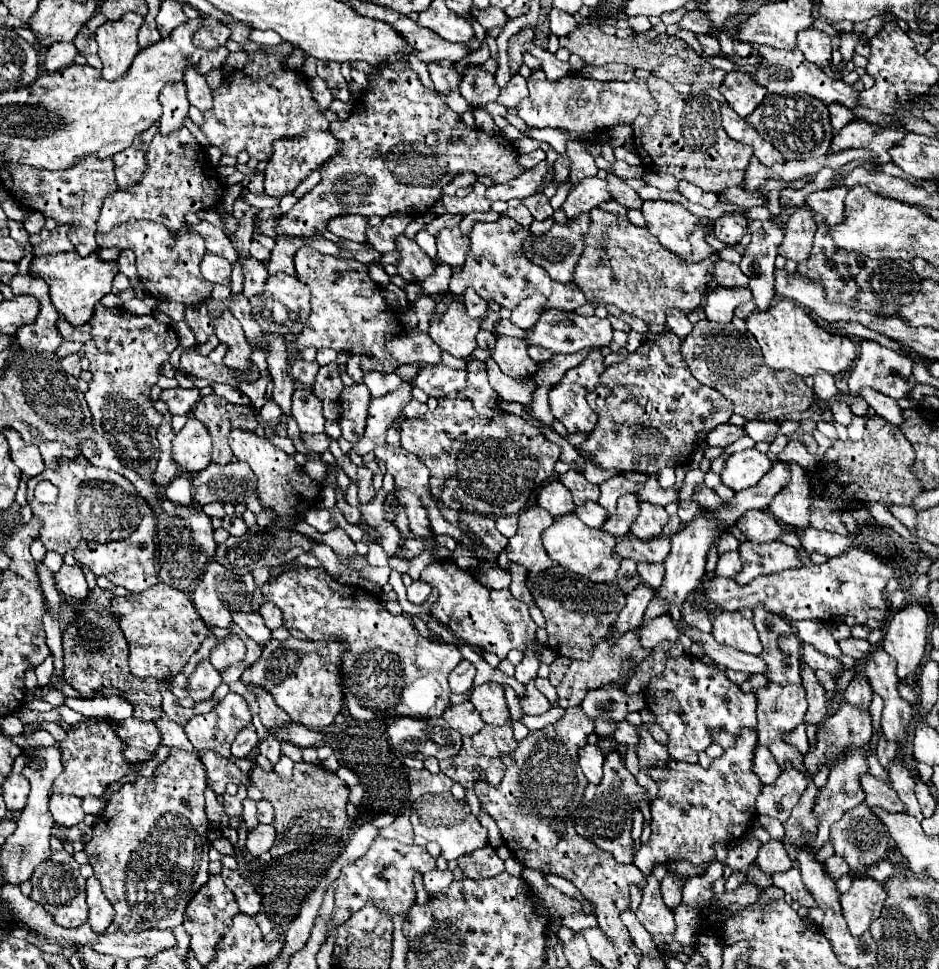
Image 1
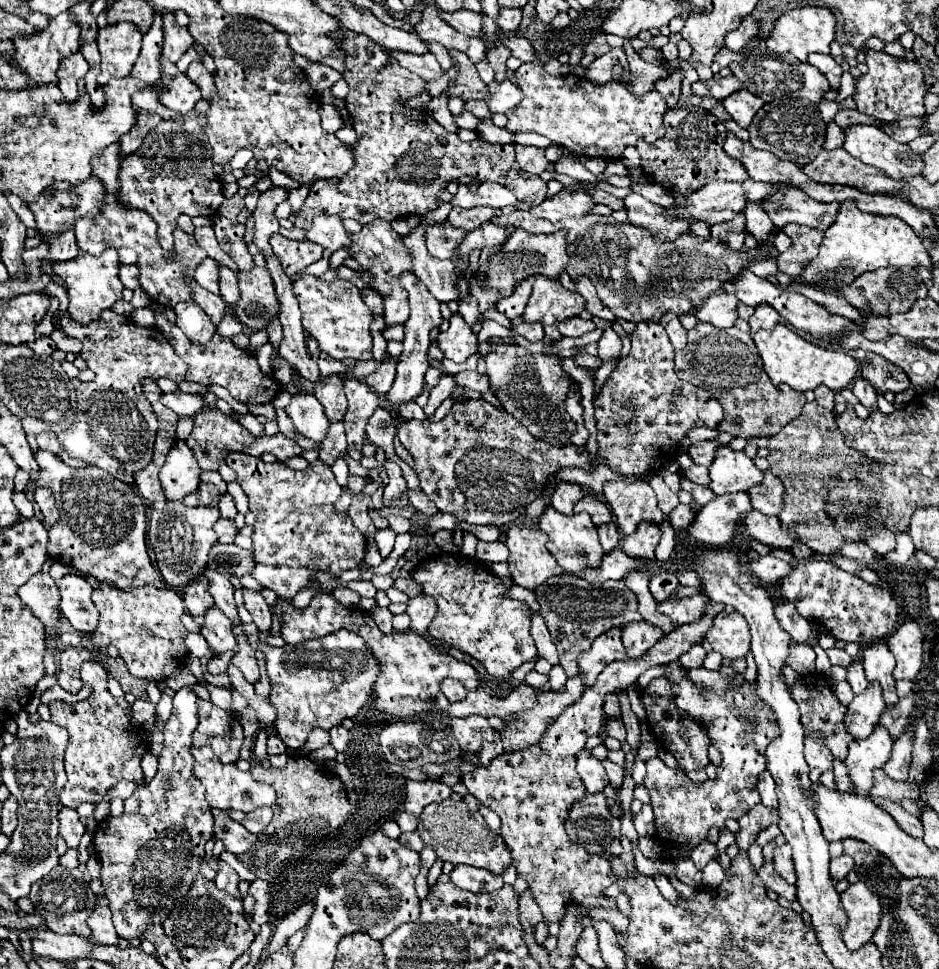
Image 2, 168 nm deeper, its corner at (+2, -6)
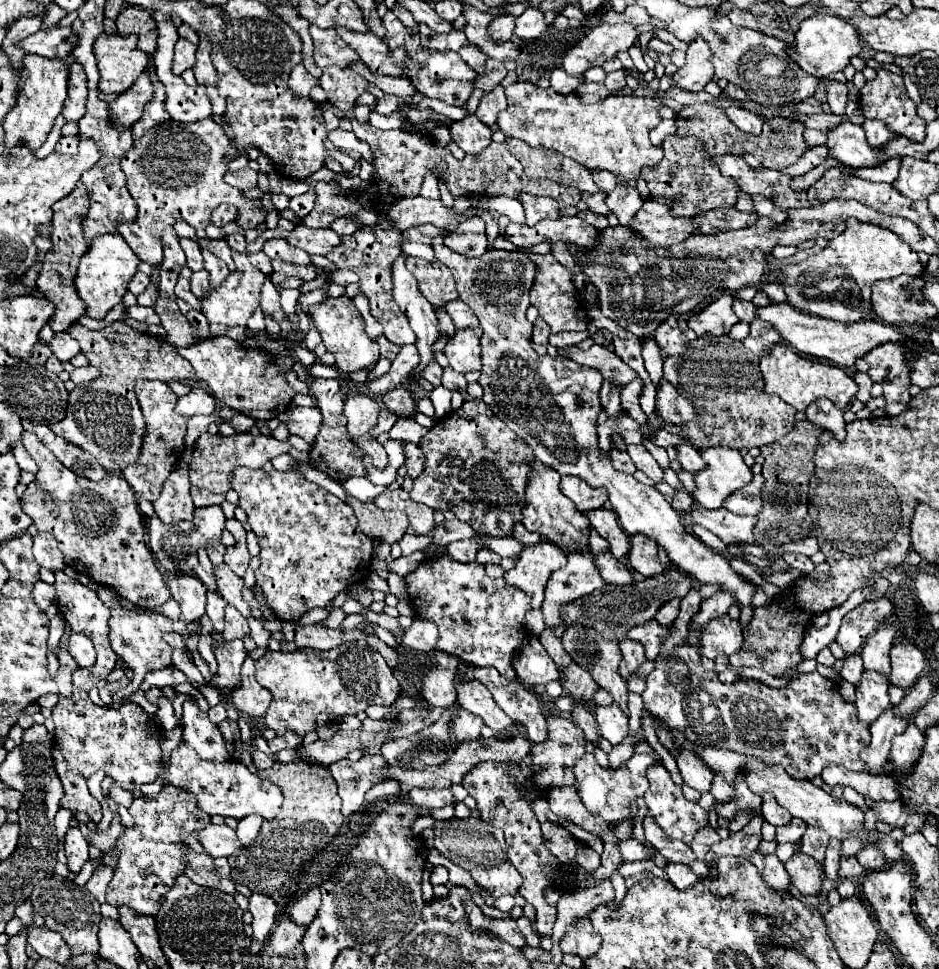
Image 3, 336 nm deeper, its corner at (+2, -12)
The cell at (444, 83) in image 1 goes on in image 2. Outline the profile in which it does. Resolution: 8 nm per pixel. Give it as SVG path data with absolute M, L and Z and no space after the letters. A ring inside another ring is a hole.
M391 53L397 63L401 67L407 67L407 71L417 73L419 77L423 77L425 81L433 81L439 79L443 75L443 69L439 67L437 59L433 53L425 53L425 55L409 55L409 53Z

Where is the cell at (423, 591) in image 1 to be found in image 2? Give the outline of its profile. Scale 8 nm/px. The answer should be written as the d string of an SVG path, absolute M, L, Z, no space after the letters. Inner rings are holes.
M417 595L417 597L411 597L409 605L407 605L407 615L411 617L411 631L419 633L419 635L427 635L427 629L433 621L437 613L437 605L435 605L435 599L429 597L429 595Z

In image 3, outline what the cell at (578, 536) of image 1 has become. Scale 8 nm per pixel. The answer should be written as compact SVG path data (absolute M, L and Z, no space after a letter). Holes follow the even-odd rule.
M535 459L535 467L531 473L531 481L527 485L527 507L523 507L523 525L529 531L539 533L543 539L555 543L559 549L569 553L589 553L589 519L575 511L575 505L559 491L559 479L561 475L555 469L549 469L547 465L539 463Z

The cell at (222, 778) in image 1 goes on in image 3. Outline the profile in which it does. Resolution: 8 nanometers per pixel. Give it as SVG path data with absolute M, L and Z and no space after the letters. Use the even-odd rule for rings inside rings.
M185 743L173 751L171 767L169 767L169 775L165 777L165 783L195 793L199 807L207 815L223 815L223 817L231 815L235 819L243 819L251 813L257 813L265 819L273 819L283 803L283 795L279 787L275 787L267 779L259 779L257 775L253 775L241 761L207 763L199 755L195 755L195 751L191 751L191 747L187 747Z

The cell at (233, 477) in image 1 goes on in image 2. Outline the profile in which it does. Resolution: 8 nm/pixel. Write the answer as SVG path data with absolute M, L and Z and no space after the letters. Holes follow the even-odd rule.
M203 471L199 491L185 497L183 503L189 507L211 505L211 503L217 503L223 493L227 493L227 483L221 479L221 475L217 471Z

